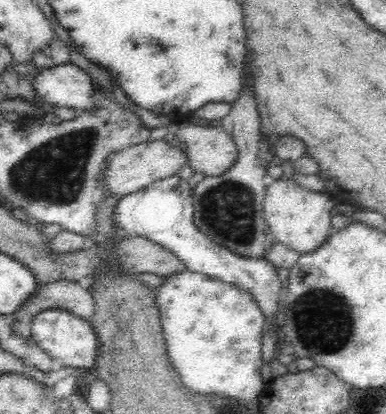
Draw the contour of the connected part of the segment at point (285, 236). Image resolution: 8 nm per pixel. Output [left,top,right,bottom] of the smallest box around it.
[263,177,335,254]

